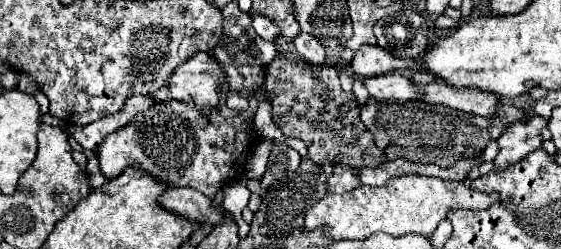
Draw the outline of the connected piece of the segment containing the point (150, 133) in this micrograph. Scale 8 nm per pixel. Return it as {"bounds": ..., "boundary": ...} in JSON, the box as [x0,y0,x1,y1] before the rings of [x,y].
{"bounds":[98,83,258,199],"boundary":[[[220,83],[218,91],[220,103],[210,109],[208,115],[202,113],[194,101],[162,101],[138,113],[138,117],[126,127],[106,135],[98,147],[104,177],[114,179],[126,167],[134,167],[148,175],[156,175],[158,181],[168,185],[196,189],[210,199],[228,181],[240,179],[258,135],[252,123],[248,123],[238,109],[226,107],[230,91],[228,83]]]}

